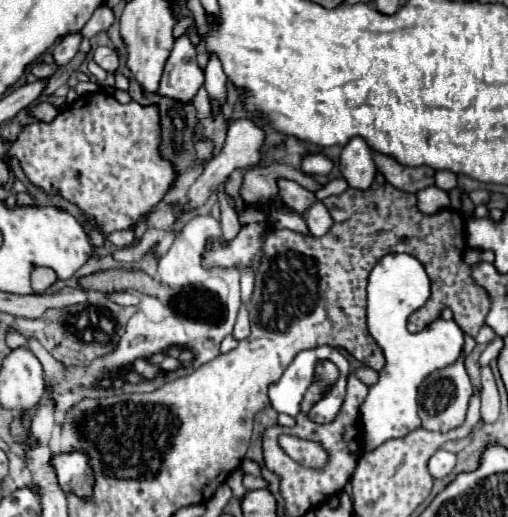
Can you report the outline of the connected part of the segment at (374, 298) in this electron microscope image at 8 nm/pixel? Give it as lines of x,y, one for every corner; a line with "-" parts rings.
387,254
371,270
367,286
367,328
385,354
385,366
379,372
379,382
369,388
359,410
365,450
373,450
385,440
403,438
421,428
421,420
417,416
419,384
433,370
453,364
463,350
463,330
453,320
437,318
423,328
423,332
415,334
407,330
409,314
421,308
427,298
429,278
423,264
411,254

